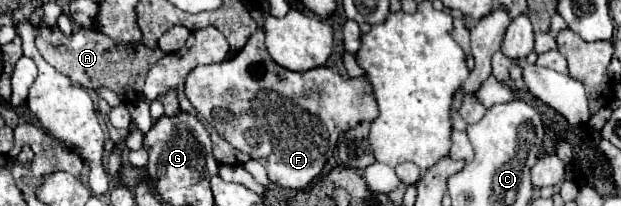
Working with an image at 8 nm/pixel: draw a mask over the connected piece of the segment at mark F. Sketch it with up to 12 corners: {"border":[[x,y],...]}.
{"border":[[262,28],[184,94],[270,182],[304,190],[378,118],[366,78],[286,70]]}

